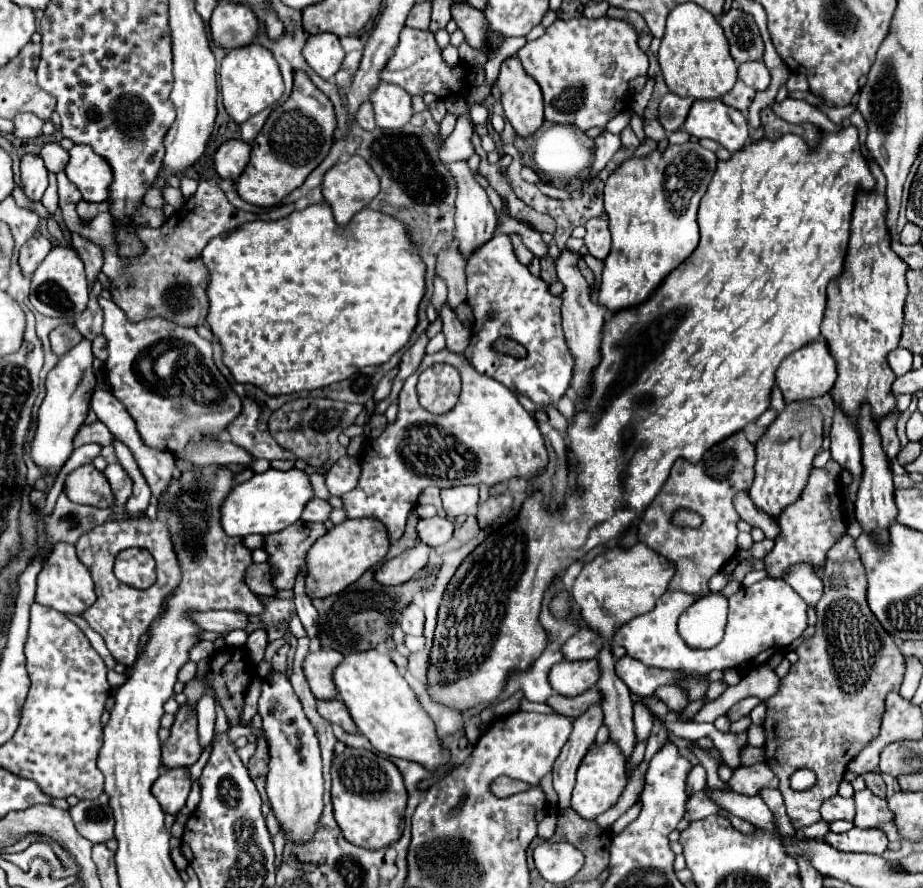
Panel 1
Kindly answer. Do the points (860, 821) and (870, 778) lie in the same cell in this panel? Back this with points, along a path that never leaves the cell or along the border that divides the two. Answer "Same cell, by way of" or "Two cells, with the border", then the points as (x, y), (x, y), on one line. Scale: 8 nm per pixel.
Two cells, with the border (866, 788), (872, 791), (874, 795), (877, 795), (882, 799), (886, 799)

